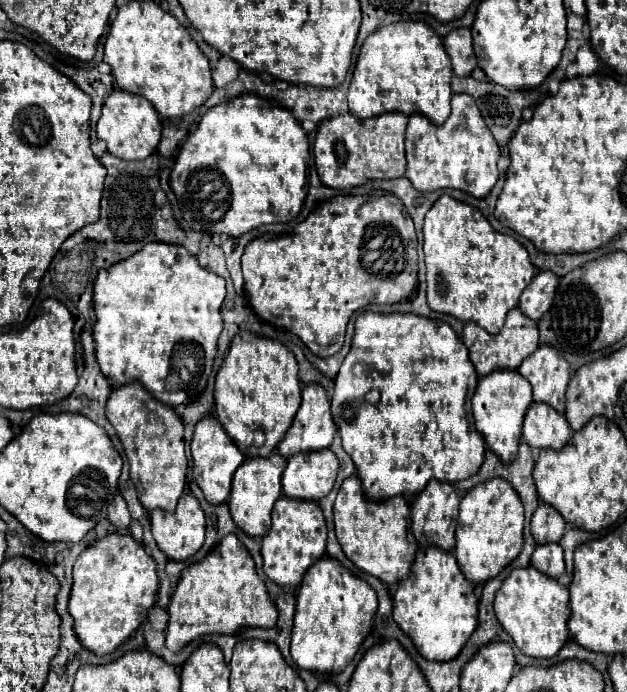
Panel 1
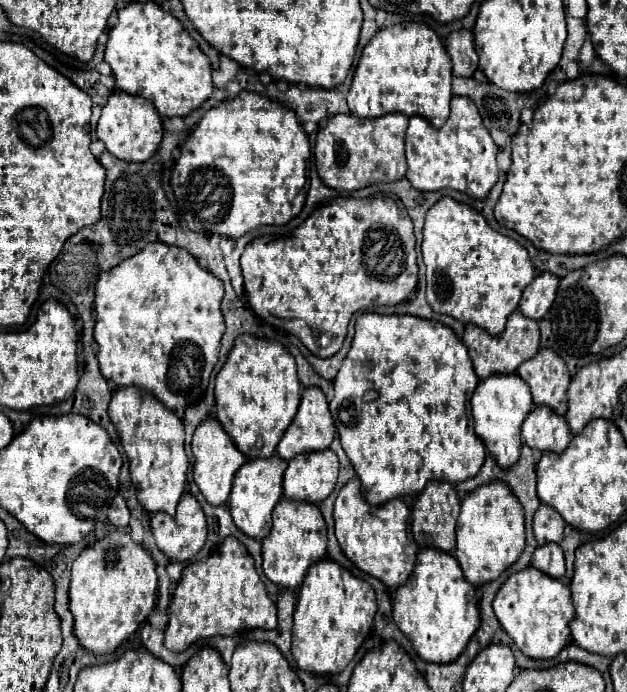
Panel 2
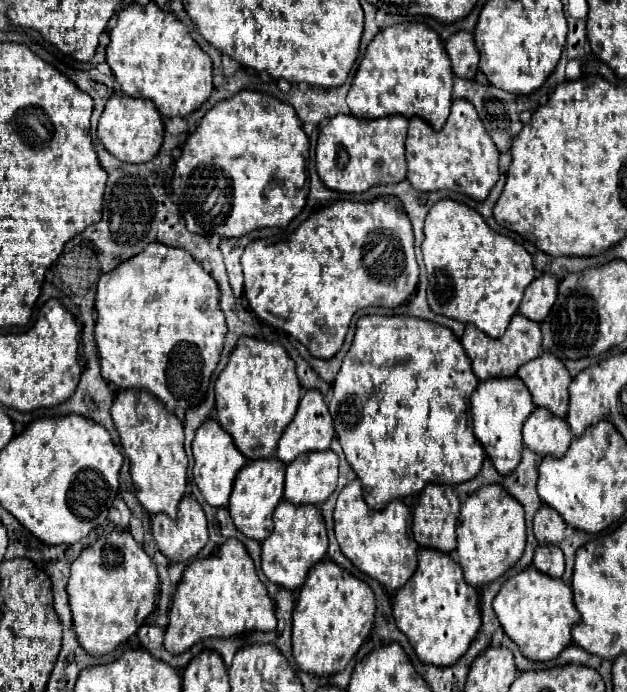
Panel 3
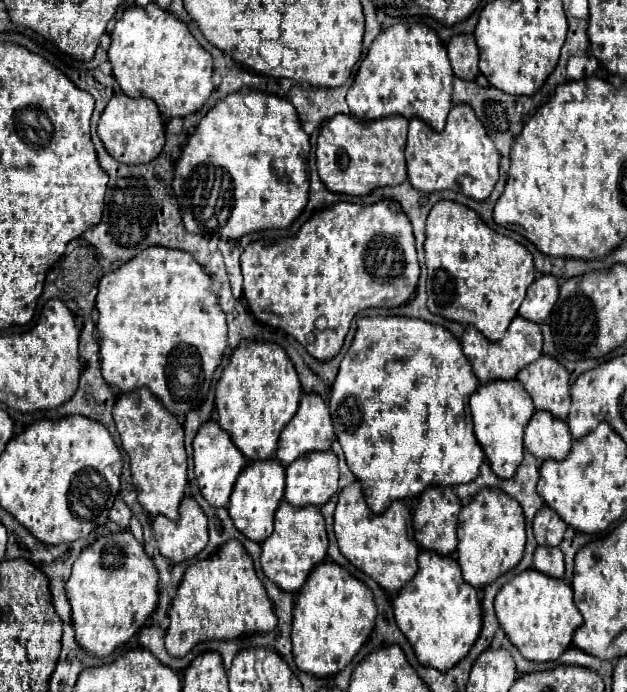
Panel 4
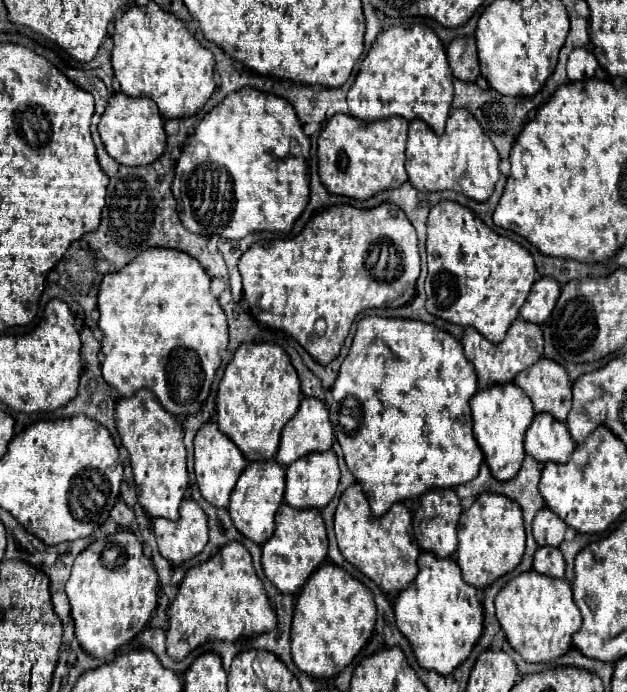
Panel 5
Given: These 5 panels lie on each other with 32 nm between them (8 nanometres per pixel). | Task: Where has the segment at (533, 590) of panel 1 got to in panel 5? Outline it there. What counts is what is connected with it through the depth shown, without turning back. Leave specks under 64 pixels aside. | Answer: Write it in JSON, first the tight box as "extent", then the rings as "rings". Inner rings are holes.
{"extent":[496,572,582,662],"rings":[[[524,572],[496,596],[496,616],[510,646],[526,662],[552,662],[572,648],[572,634],[580,630],[582,616],[572,600],[568,582],[538,572]]]}

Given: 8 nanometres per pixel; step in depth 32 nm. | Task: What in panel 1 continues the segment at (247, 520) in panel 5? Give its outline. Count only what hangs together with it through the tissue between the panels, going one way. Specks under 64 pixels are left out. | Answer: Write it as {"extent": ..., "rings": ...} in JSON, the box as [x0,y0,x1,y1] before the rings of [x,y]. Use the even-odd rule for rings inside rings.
{"extent":[228,452,288,538],"rings":[[[274,452],[268,458],[248,458],[234,474],[232,492],[228,498],[230,514],[238,528],[242,528],[252,538],[262,538],[270,532],[270,512],[274,502],[282,496],[282,472],[288,460]]]}

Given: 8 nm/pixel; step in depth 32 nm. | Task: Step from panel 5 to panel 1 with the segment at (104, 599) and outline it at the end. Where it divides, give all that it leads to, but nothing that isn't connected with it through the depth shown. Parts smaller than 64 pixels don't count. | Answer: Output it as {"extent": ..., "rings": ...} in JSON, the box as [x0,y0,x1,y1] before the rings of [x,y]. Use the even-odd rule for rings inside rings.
{"extent":[68,534,158,656],"rings":[[[108,534],[100,538],[94,546],[88,546],[74,564],[68,604],[68,612],[74,618],[74,632],[80,644],[84,644],[84,648],[94,652],[96,656],[114,652],[142,624],[144,614],[148,614],[148,608],[156,604],[156,592],[158,592],[156,562],[152,560],[150,554],[146,554],[142,544],[132,540],[130,534]]]}

